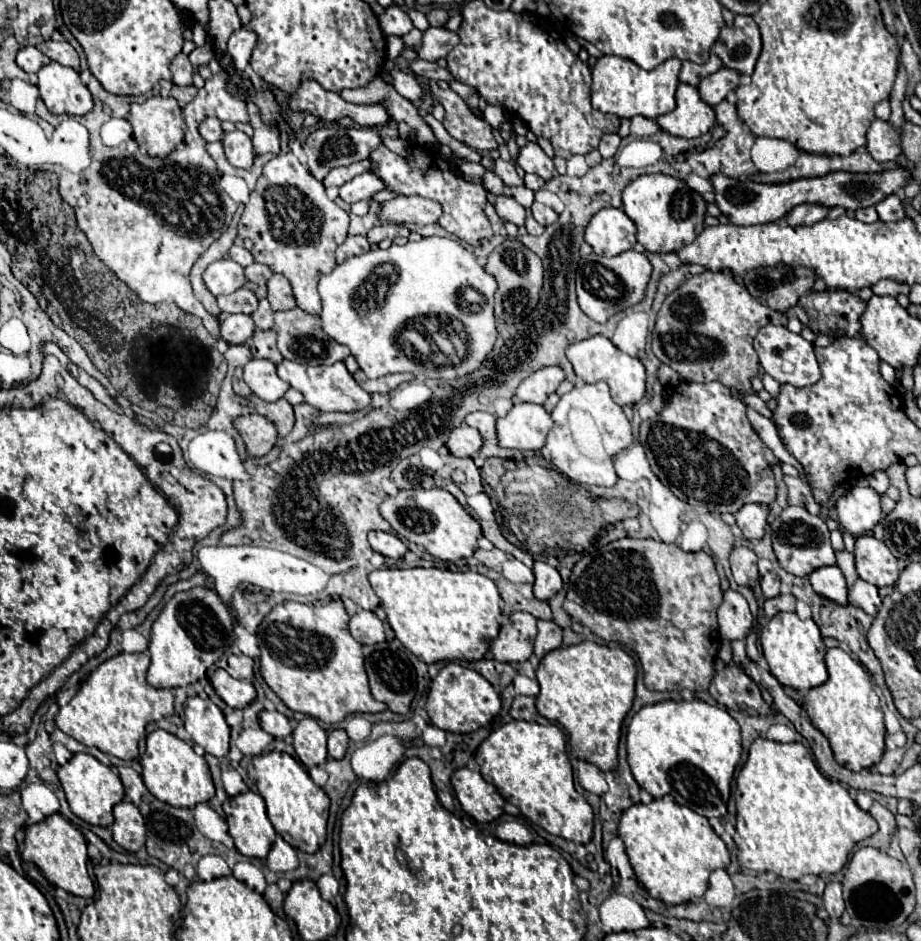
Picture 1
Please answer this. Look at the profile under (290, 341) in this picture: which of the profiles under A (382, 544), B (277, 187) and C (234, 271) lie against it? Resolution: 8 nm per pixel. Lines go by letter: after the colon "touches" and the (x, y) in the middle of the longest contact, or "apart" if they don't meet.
A: apart
B: touches (307, 312)
C: apart

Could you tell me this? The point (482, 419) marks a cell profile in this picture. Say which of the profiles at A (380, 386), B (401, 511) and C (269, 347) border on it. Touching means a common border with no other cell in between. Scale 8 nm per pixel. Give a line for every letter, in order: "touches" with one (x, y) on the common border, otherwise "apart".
A: apart
B: apart
C: apart

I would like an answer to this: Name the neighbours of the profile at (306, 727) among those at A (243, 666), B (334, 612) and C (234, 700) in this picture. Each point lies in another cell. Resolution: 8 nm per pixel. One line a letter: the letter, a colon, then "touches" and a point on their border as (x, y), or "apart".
A: apart
B: touches (315, 719)
C: apart

